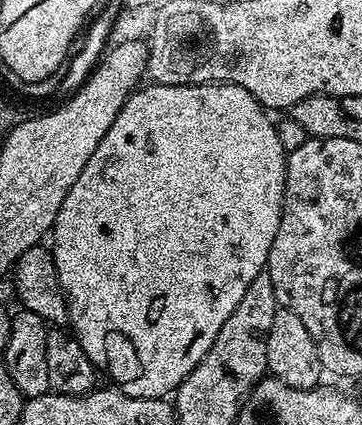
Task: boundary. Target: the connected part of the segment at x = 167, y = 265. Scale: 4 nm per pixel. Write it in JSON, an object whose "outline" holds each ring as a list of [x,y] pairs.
{"outline":[[[150,83],[147,86],[147,89],[139,88],[127,97],[120,115],[116,115],[116,123],[108,127],[104,139],[100,139],[100,147],[96,147],[96,151],[92,151],[92,159],[84,163],[80,179],[76,179],[68,195],[64,195],[64,203],[60,203],[60,211],[54,220],[52,252],[58,282],[62,292],[66,294],[66,302],[70,308],[69,328],[95,369],[106,372],[114,380],[111,382],[118,390],[130,397],[165,398],[173,394],[178,384],[196,367],[196,363],[200,363],[200,359],[208,355],[208,347],[216,343],[220,327],[224,327],[228,315],[232,315],[240,299],[244,299],[248,283],[252,283],[256,275],[264,272],[268,251],[272,251],[272,239],[276,239],[276,231],[280,227],[288,155],[280,147],[275,122],[266,118],[269,117],[267,110],[263,109],[262,104],[244,87],[229,83]]]}

